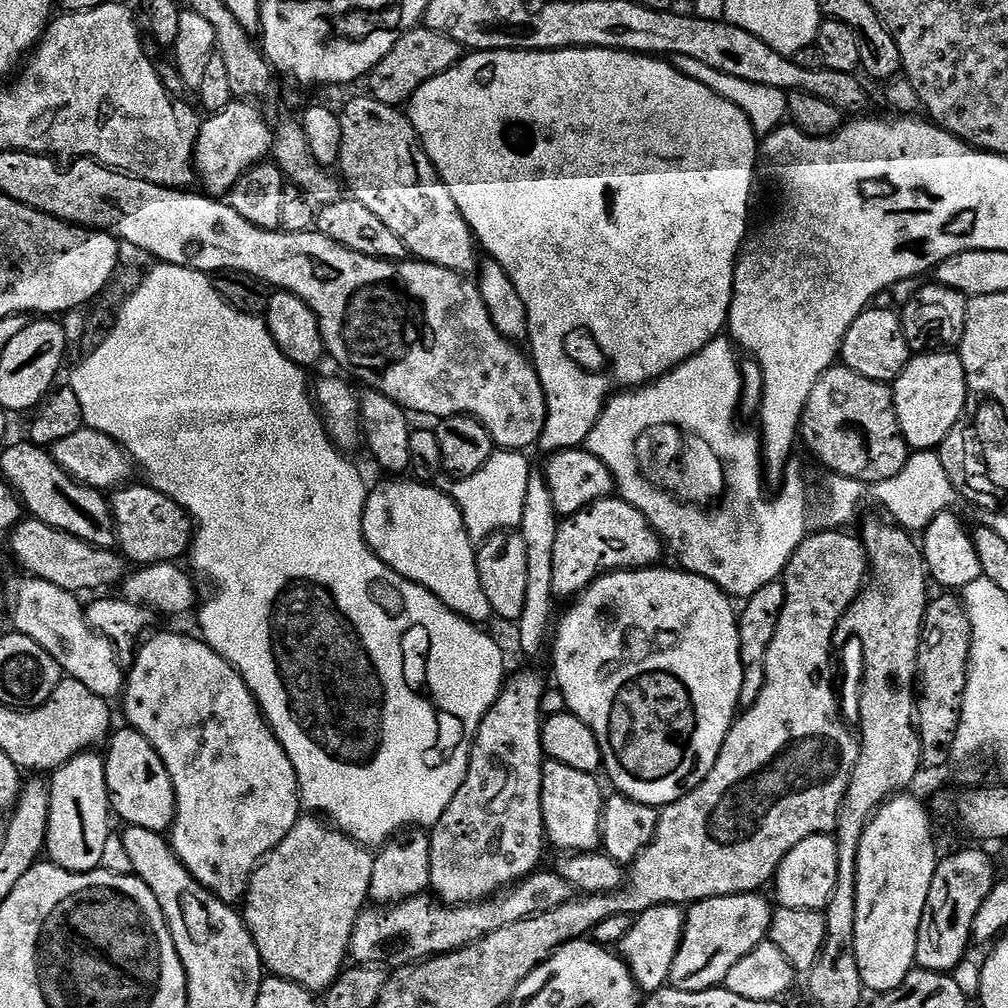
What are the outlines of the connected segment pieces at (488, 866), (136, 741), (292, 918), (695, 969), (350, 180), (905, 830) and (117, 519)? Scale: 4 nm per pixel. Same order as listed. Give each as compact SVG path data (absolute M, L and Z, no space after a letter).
M516 672L513 676L511 673L505 679L504 687L501 688L494 706L490 706L490 710L485 714L478 726L478 734L476 735L475 744L472 745L466 778L462 782L458 794L454 794L454 802L450 802L450 806L446 806L446 814L442 814L442 818L438 818L438 822L430 830L432 837L430 842L430 888L435 899L443 903L453 906L457 904L479 904L480 901L487 900L511 888L513 884L520 883L531 872L535 872L541 867L540 859L544 856L544 848L546 849L544 819L542 818L542 774L544 773L546 757L544 747L540 741L540 725L542 723L540 703L542 702L545 687L546 681L536 672Z
M131 726L123 727L117 727L106 744L108 752L106 751L104 765L111 811L115 815L117 812L125 820L125 825L167 833L176 817L176 795L170 774L146 737L135 732Z
M312 819L316 820L297 820L290 834L286 834L279 846L258 865L244 893L242 915L264 967L271 975L286 978L307 992L323 994L340 977L349 959L354 926L369 903L374 856L363 844L329 826L323 819Z
M747 892L745 896L715 896L696 901L687 909L684 937L678 946L674 966L670 966L668 984L687 992L705 992L721 987L735 963L768 940L773 911L773 905L768 905L764 894L755 892Z
M368 94L363 95L338 112L342 122L342 154L338 172L341 172L339 175L347 191L348 188L352 191L349 192L351 199L362 202L366 210L372 211L392 233L398 234L409 257L461 274L475 273L482 263L476 237L472 235L462 210L458 210L458 202L454 202L444 180L436 173L432 159L421 146L420 135L414 130L411 119L405 113L403 116L399 107L378 102Z
M897 794L876 811L876 816L868 823L862 834L862 846L858 846L856 863L858 910L854 946L858 954L860 977L865 989L872 994L883 994L902 986L906 974L912 972L916 962L918 926L922 926L922 910L926 906L930 882L934 882L934 870L938 863L936 844L932 841L933 817L925 801L923 804L922 801L908 795L912 794Z
M141 482L129 483L111 493L112 521L116 523L116 543L125 561L133 565L171 564L179 556L187 557L192 547L194 525L192 519L174 498L159 492L157 488Z

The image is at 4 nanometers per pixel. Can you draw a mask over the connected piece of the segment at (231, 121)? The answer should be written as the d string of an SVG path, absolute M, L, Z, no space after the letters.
M233 102L231 104L226 105L221 112L213 112L211 115L207 117L208 121L205 122L204 125L200 128L200 133L195 133L194 136L194 156L195 159L198 161L198 180L199 183L202 185L204 183L203 191L207 193L207 195L213 198L224 198L229 195L232 191L232 187L238 182L238 178L242 178L242 174L246 174L246 170L250 170L254 167L255 164L259 164L261 162L267 161L269 159L271 150L272 150L272 141L274 139L274 132L271 127L267 128L264 125L264 120L260 117L260 112L258 109L255 108L255 103L252 102Z

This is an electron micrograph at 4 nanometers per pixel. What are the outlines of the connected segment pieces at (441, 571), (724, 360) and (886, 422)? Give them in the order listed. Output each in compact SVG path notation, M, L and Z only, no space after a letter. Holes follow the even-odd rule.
M415 478L384 479L388 480L373 487L364 503L364 540L373 554L400 576L430 590L458 615L473 622L491 621L492 607L478 578L474 540L451 495Z
M721 334L699 354L671 368L665 376L659 376L657 380L635 390L617 391L600 411L598 422L594 430L590 430L586 441L587 451L595 452L610 470L619 499L647 516L649 524L661 537L667 543L668 540L672 543L673 550L680 555L679 563L687 571L715 581L719 581L720 575L725 572L728 577L721 579L719 586L732 598L743 597L772 580L780 580L794 550L798 550L810 532L808 488L795 470L785 475L779 489L780 496L767 498L762 505L755 501L757 495L766 496L766 484L762 479L762 444L755 435L748 436L746 429L736 425L742 378L740 360L735 351L737 349L733 341ZM661 422L685 424L710 441L718 458L730 466L737 500L740 500L745 510L751 510L756 525L752 534L744 534L742 538L731 534L728 527L714 522L711 516L689 511L680 502L671 503L670 497L659 495L650 487L650 482L641 477L640 463L638 458L634 458L633 443L644 432L644 428ZM740 560L744 560L744 564L740 564Z
M833 366L825 370L814 386L804 411L802 444L814 455L820 456L821 462L830 471L836 472L832 474L846 480L858 480L865 486L875 486L883 480L894 478L894 474L904 469L910 455L908 443L898 422L892 388L877 380L862 378L862 374L843 366Z

